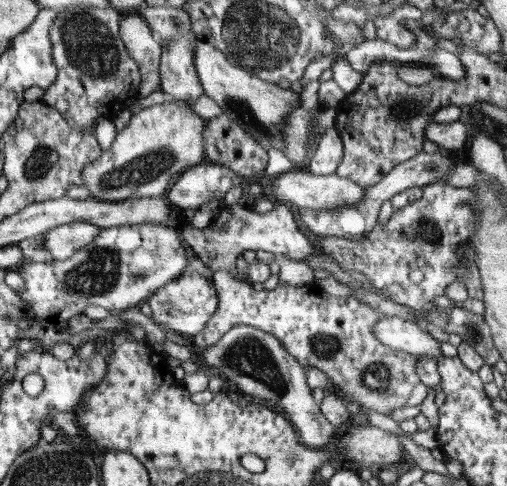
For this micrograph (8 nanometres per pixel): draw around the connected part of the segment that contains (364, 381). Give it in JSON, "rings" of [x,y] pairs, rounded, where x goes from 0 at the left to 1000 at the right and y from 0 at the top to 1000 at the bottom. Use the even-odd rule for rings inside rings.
{"rings":[[[448,558],[418,562],[424,576],[426,603],[432,607],[432,634],[410,660],[404,677],[381,695],[381,716],[398,724],[400,716],[422,710],[452,681],[475,667],[499,671],[503,679],[519,679],[538,687],[546,700],[576,728],[604,759],[606,751],[637,763],[673,800],[665,813],[675,825],[692,823],[714,837],[704,844],[704,856],[714,862],[718,840],[736,840],[751,852],[769,854],[781,840],[799,840],[830,833],[844,813],[844,794],[830,786],[821,763],[824,735],[799,722],[775,720],[736,691],[736,673],[757,650],[751,640],[736,636],[724,623],[700,611],[665,611],[639,599],[629,586],[554,586],[538,597],[499,595],[495,582],[485,582],[460,570]]]}

